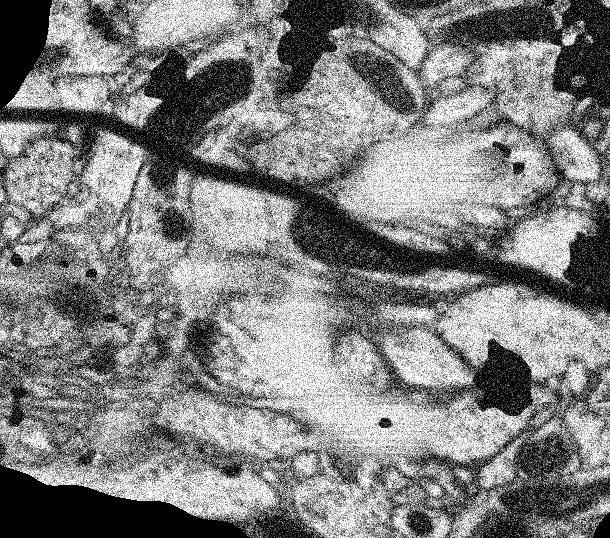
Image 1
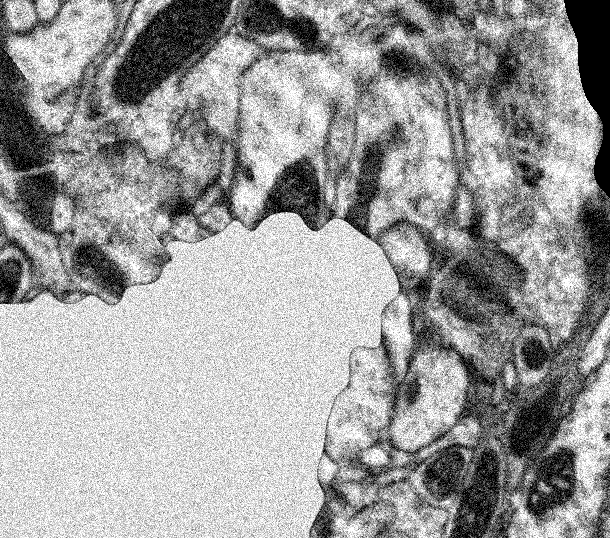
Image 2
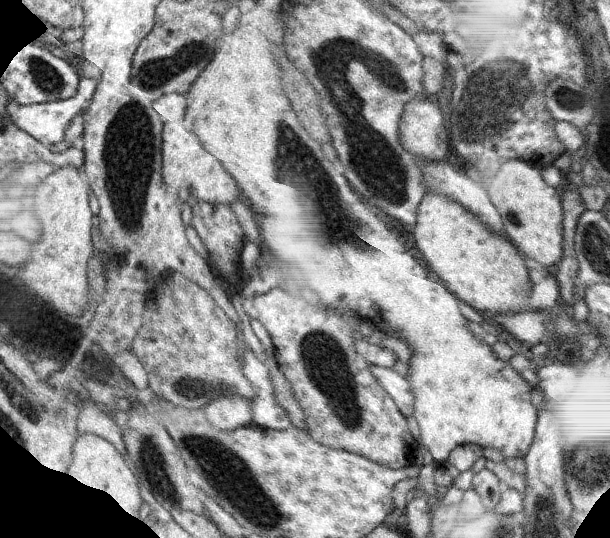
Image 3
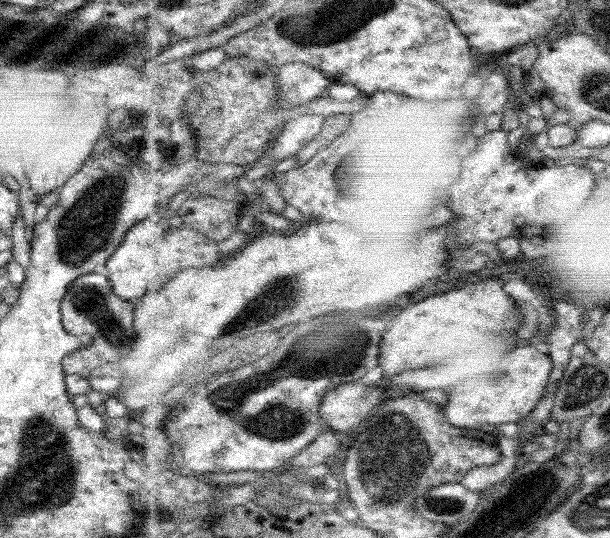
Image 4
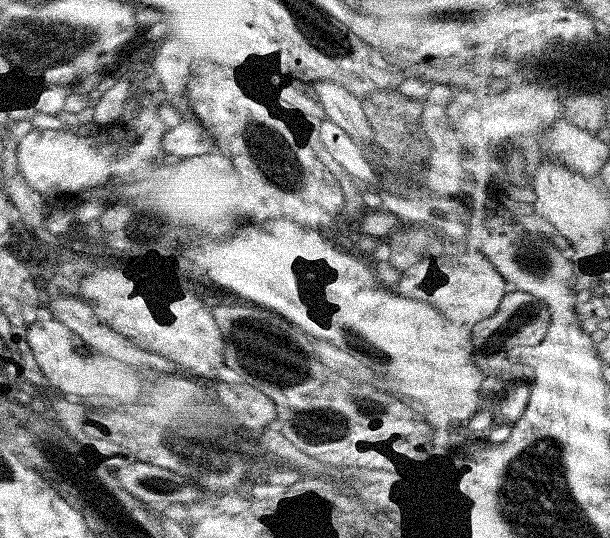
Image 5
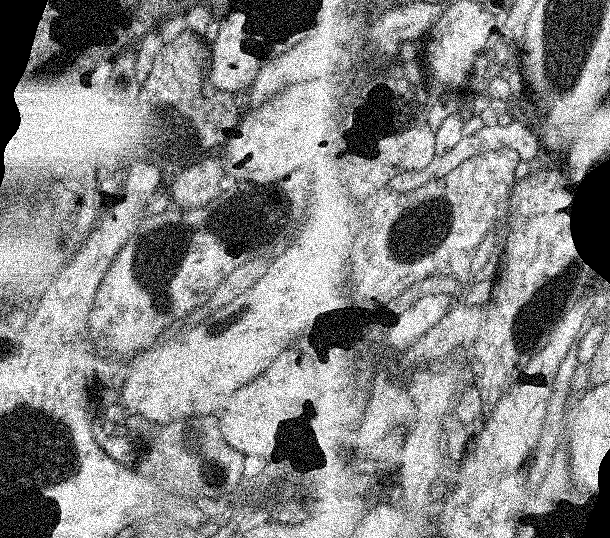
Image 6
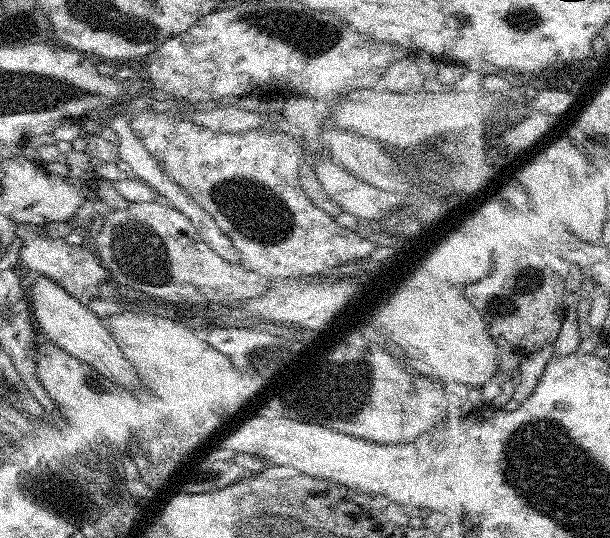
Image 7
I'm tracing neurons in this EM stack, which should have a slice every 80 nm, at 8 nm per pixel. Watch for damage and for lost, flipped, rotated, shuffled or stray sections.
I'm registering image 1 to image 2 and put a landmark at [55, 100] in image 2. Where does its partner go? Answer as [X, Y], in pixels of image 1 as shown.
[253, 12]

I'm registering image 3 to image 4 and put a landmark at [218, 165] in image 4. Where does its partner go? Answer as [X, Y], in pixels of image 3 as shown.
[197, 282]

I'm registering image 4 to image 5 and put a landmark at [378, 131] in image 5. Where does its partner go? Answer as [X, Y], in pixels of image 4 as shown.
[251, 111]

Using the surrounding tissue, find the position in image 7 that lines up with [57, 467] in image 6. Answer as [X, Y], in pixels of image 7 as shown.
[555, 428]

